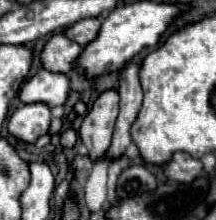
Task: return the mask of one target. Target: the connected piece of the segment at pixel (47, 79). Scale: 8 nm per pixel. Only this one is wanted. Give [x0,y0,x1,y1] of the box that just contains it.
[19,68,71,106]

